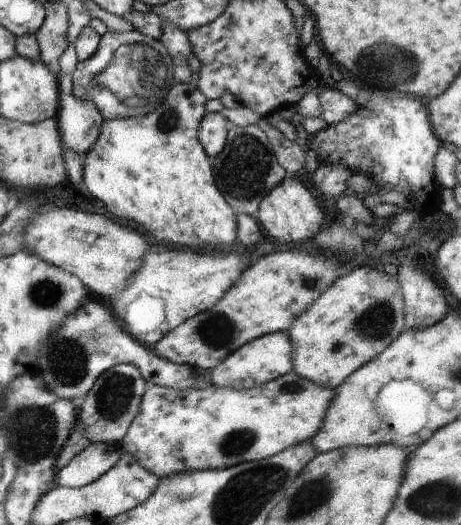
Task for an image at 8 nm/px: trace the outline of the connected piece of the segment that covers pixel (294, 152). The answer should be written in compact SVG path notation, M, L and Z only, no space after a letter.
M264 118L260 119L255 124L264 131L264 135L268 138L273 148L273 153L276 155L280 165L290 171L290 173L296 173L305 167L306 154L298 143L288 140L276 127L272 127Z

